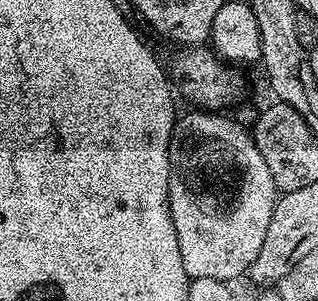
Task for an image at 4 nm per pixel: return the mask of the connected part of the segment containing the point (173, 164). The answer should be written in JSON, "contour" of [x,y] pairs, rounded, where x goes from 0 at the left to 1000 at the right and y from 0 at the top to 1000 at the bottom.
{"contour":[[[607,372],[619,379],[582,379],[553,395],[544,425],[544,462],[531,468],[531,688],[538,691],[538,731],[550,731],[550,784],[563,784],[563,841],[575,850],[575,890],[594,910],[597,927],[648,924],[651,930],[689,930],[730,940],[733,924],[767,914],[792,887],[792,870],[827,824],[827,797],[836,794],[840,744],[849,741],[855,698],[868,684],[877,635],[865,598],[852,598],[852,568],[840,558],[827,518],[814,518],[814,492],[796,472],[796,449],[774,422],[736,405],[730,389],[695,372]]]}

